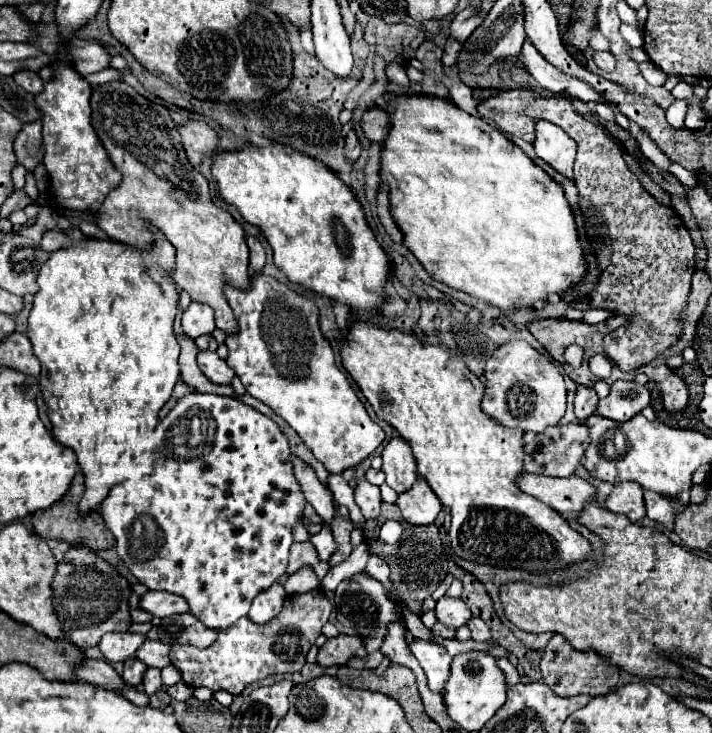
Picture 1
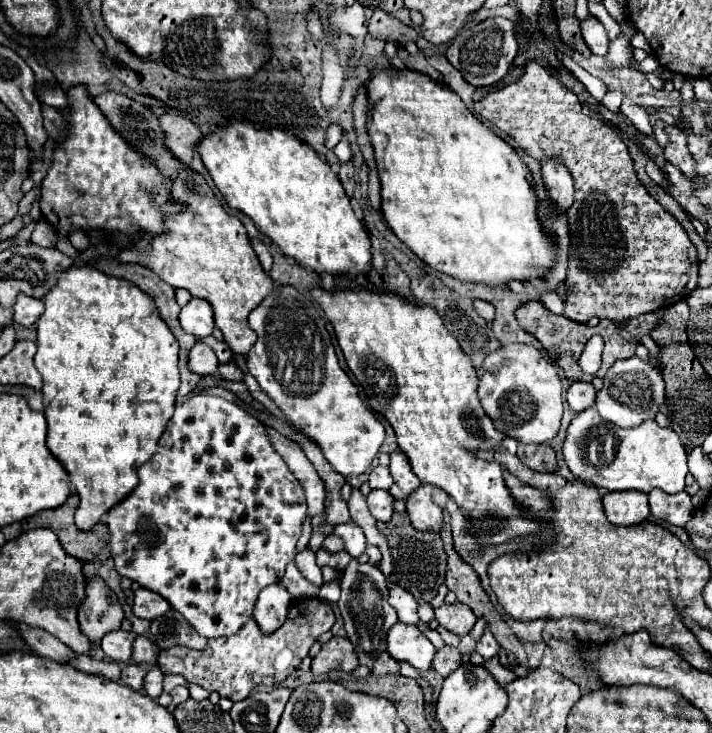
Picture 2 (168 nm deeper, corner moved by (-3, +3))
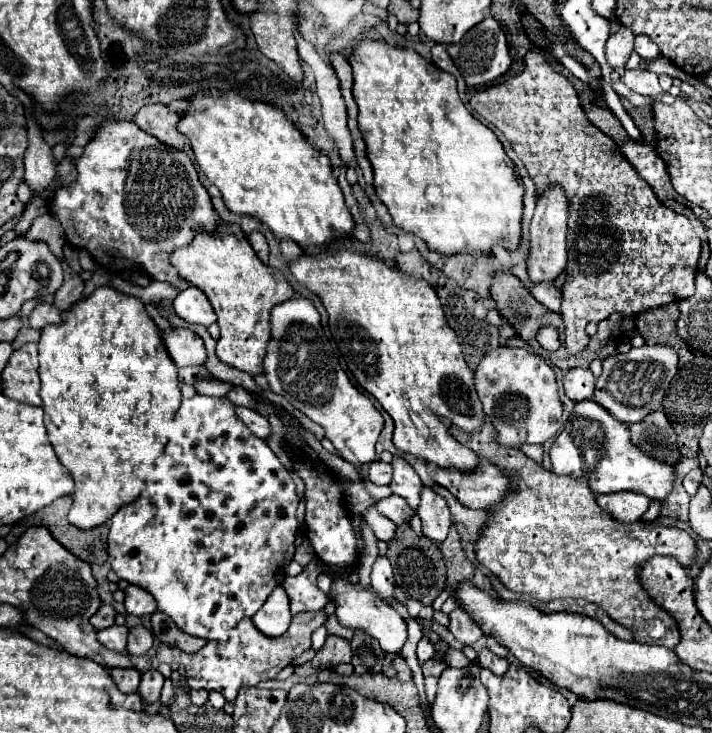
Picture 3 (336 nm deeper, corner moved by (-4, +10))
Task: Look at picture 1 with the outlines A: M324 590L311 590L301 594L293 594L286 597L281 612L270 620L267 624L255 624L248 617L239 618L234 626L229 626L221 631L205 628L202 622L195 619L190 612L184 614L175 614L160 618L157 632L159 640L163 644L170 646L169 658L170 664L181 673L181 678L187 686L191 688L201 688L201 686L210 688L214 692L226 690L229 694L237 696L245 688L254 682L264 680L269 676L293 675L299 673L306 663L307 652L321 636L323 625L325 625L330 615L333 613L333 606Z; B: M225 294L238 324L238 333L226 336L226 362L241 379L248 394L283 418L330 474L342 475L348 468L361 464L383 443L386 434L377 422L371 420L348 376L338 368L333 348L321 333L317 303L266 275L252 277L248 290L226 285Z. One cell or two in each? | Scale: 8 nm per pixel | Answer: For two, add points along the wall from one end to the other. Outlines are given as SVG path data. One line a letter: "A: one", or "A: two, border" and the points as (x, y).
A: two, border (218, 631), (214, 640), (204, 648), (176, 642), (170, 646)
B: one

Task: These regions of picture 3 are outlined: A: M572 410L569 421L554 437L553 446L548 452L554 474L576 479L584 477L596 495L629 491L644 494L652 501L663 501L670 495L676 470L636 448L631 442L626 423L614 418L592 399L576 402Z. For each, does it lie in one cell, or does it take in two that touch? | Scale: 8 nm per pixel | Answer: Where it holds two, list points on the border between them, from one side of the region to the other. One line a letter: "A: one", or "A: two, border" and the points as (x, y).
A: one

